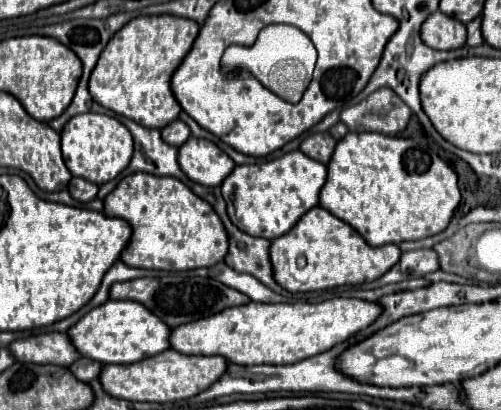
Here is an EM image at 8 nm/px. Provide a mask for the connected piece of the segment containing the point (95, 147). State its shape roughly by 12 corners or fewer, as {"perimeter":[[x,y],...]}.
{"perimeter":[[114,117],[64,125],[64,163],[96,185],[128,167],[132,135]]}

